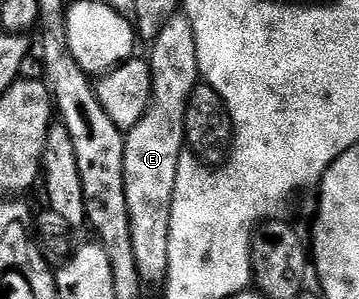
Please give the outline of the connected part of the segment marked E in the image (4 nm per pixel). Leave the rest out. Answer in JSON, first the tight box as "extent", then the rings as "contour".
{"extent":[123,16,201,283],"contour":[[[184,16],[174,18],[161,29],[159,36],[151,43],[153,55],[148,55],[149,68],[153,72],[153,96],[144,116],[125,134],[125,155],[123,156],[123,176],[127,192],[127,208],[131,216],[132,247],[135,251],[135,262],[138,265],[142,283],[164,283],[169,276],[169,221],[175,176],[179,168],[179,156],[186,149],[185,140],[185,105],[191,92],[197,86],[201,62],[197,59],[199,44],[189,19]]]}

